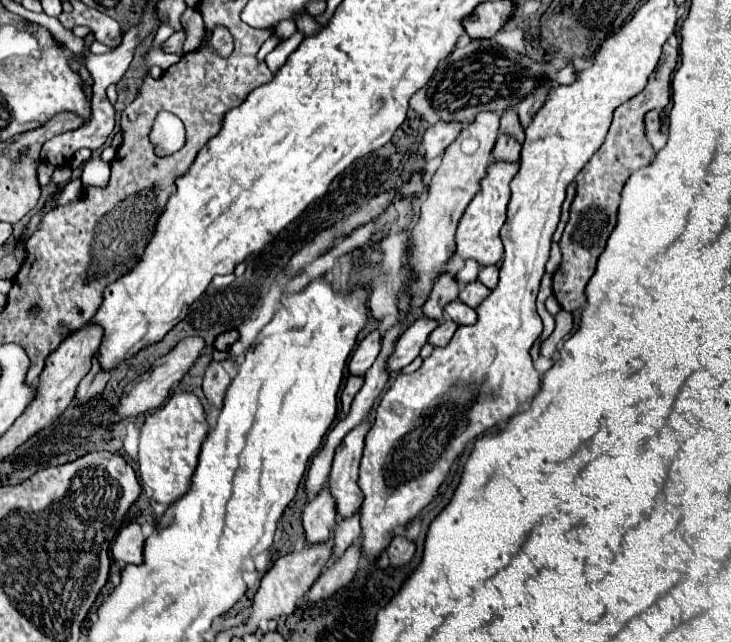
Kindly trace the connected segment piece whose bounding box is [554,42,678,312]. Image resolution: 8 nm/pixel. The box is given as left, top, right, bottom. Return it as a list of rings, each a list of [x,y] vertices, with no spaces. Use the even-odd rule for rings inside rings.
[[[666,42],[664,52],[660,56],[660,64],[650,76],[646,88],[616,108],[614,120],[612,120],[612,126],[608,130],[604,144],[598,148],[598,152],[588,160],[588,164],[576,176],[576,182],[578,182],[576,198],[570,208],[570,220],[560,238],[562,262],[554,274],[554,296],[558,304],[568,312],[582,308],[586,304],[584,288],[596,270],[596,260],[602,254],[610,232],[616,226],[616,210],[620,204],[622,186],[626,184],[632,172],[648,166],[654,160],[654,148],[650,146],[644,134],[644,116],[648,110],[664,108],[668,104],[670,78],[676,68],[676,60],[678,60],[678,48]]]

